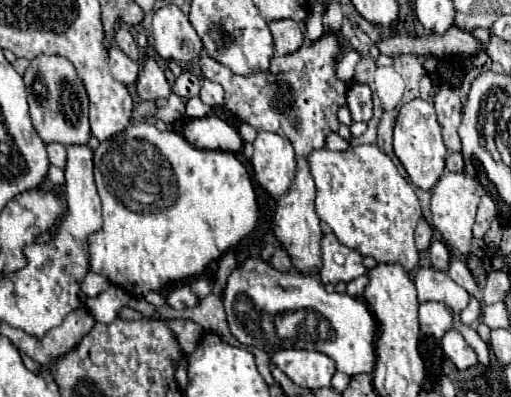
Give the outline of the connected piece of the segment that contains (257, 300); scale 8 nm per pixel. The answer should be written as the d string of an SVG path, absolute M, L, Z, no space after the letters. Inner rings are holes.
M249 258L239 268L235 268L227 280L223 292L223 306L227 312L227 322L231 334L245 346L255 346L269 356L283 348L303 348L317 350L335 360L337 370L355 376L355 374L371 374L375 368L375 338L377 338L377 320L373 312L361 300L349 294L327 294L323 284L315 276L305 276L299 272L279 274L269 268L261 258Z

